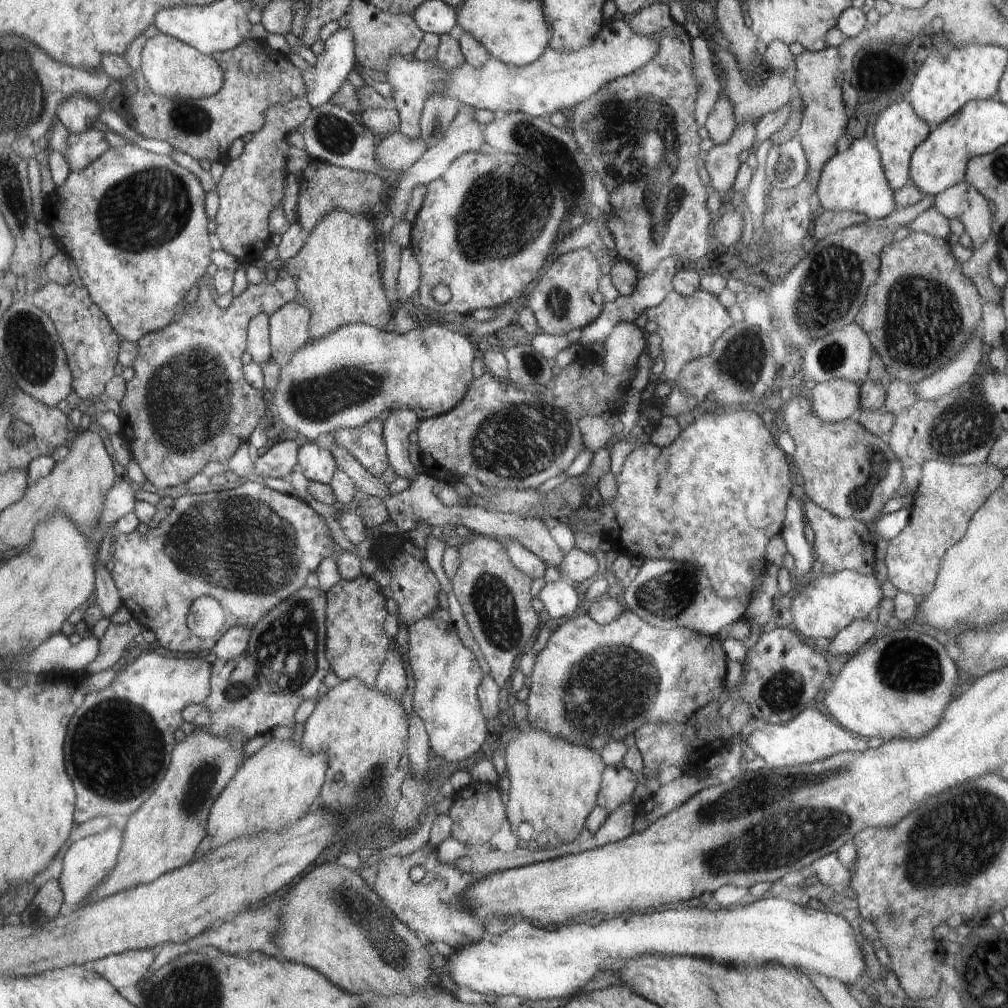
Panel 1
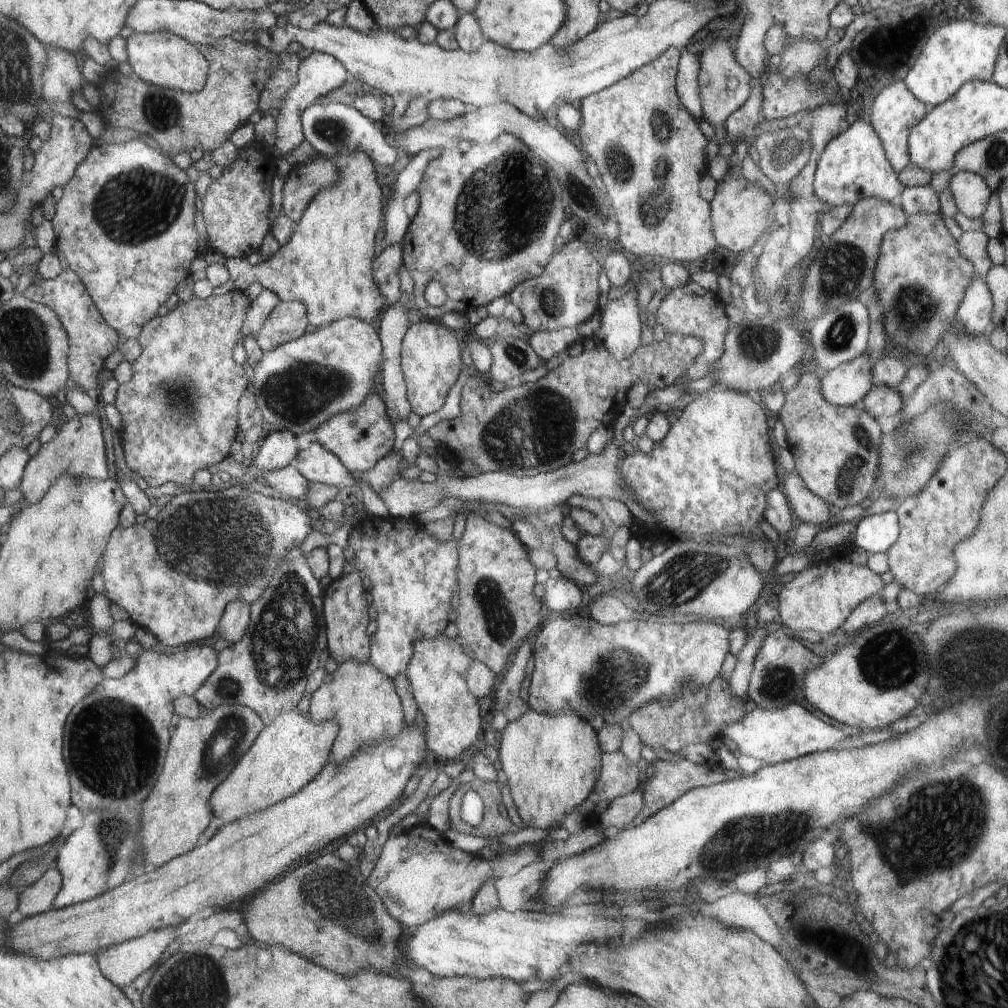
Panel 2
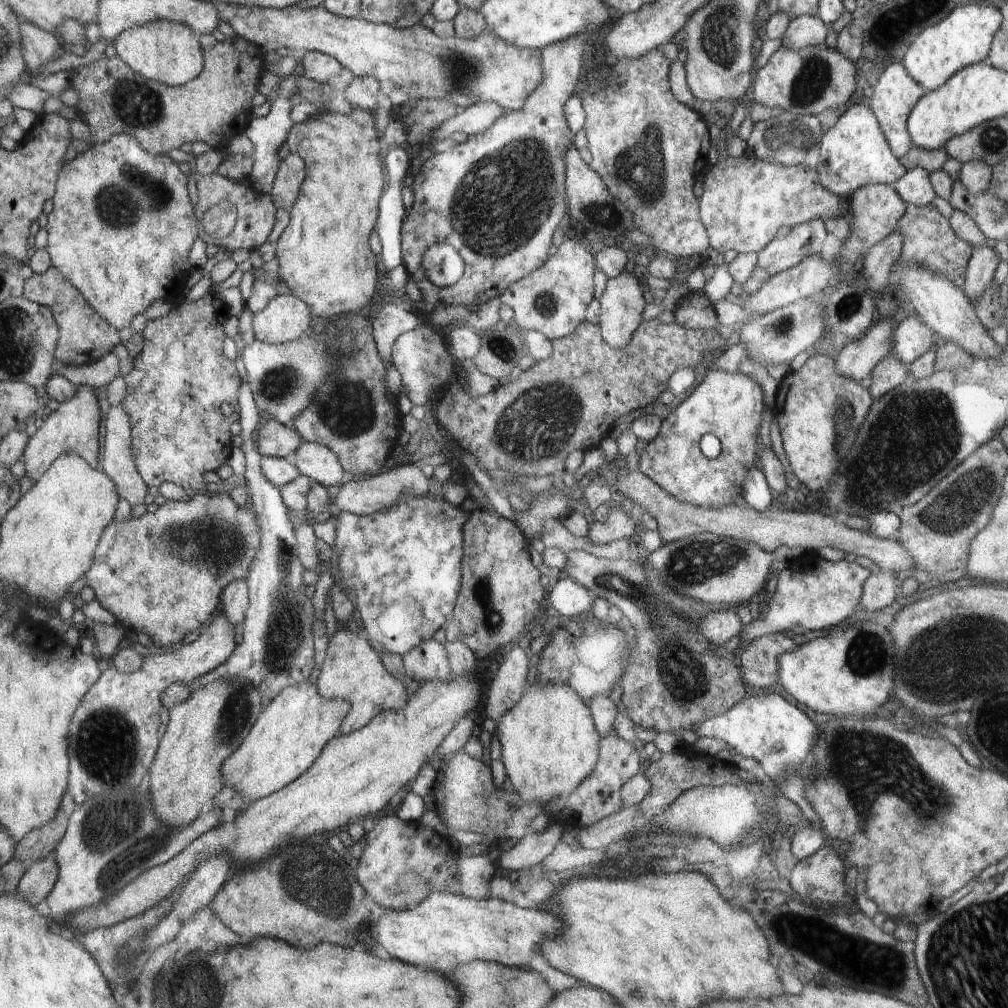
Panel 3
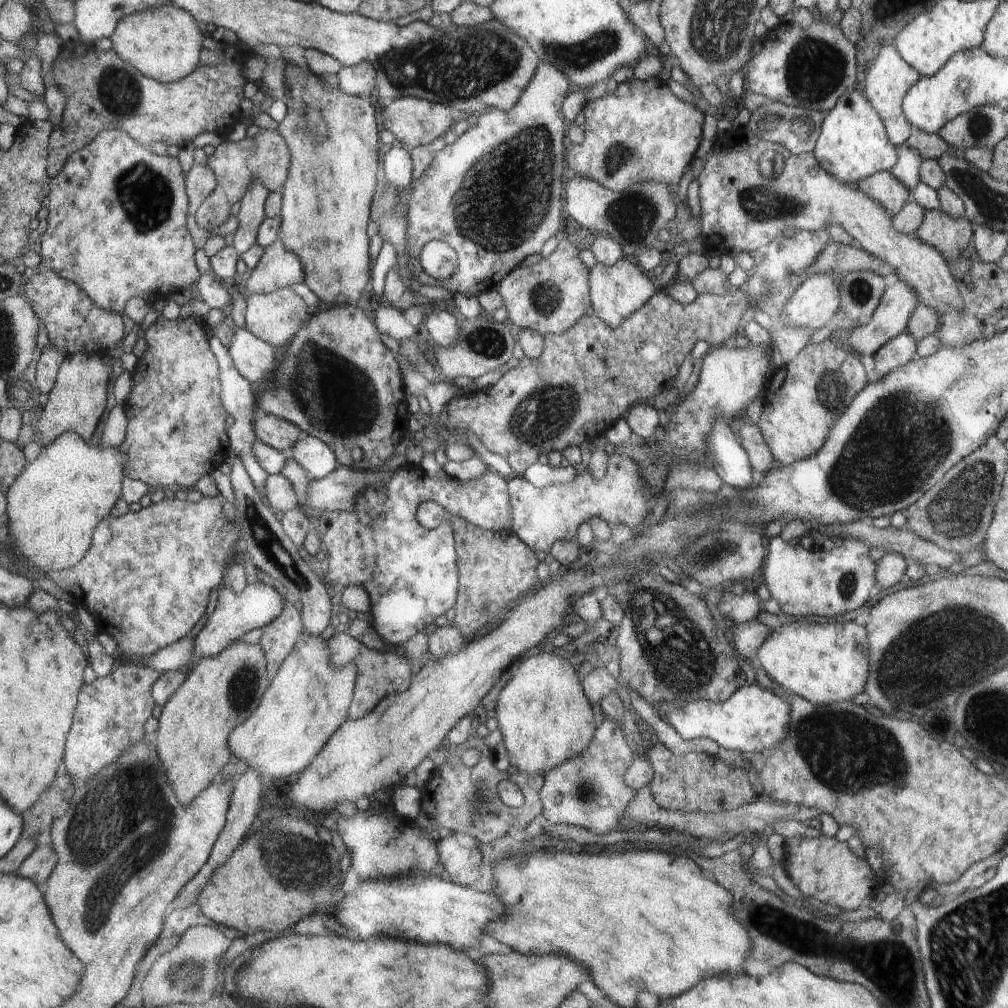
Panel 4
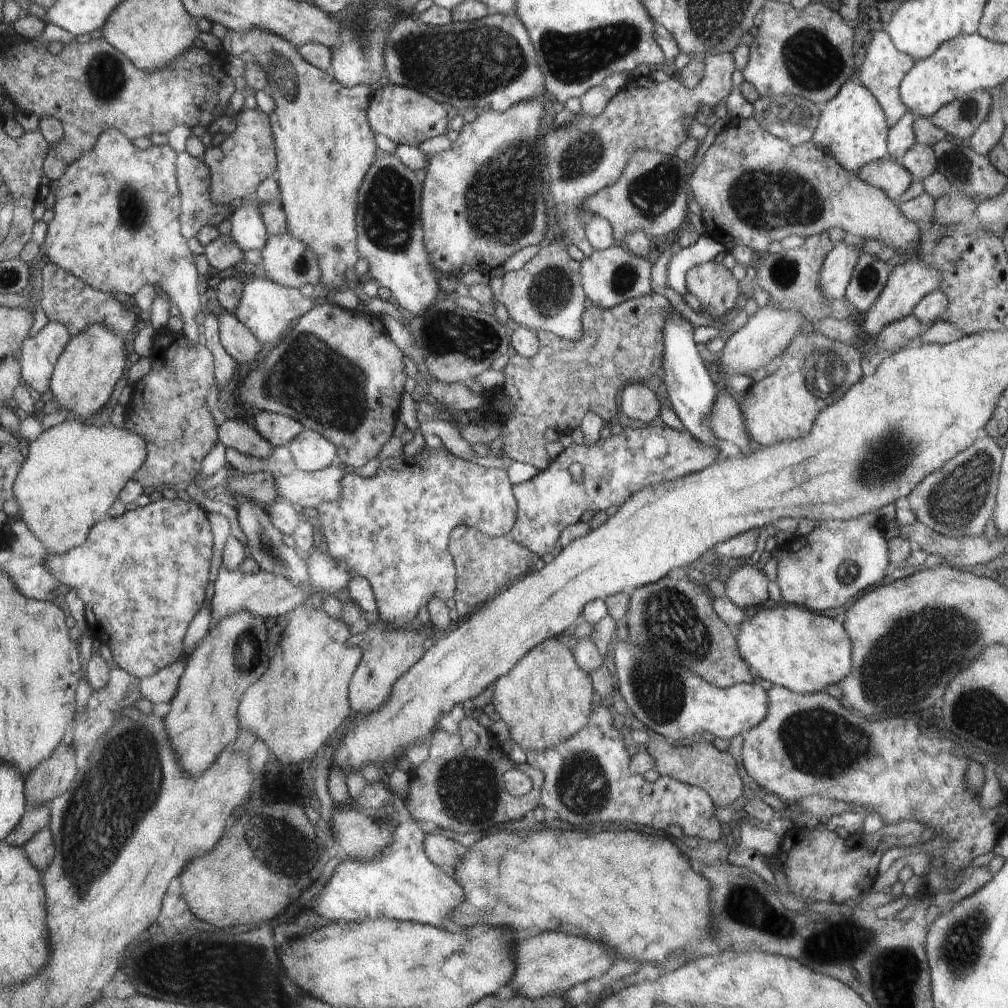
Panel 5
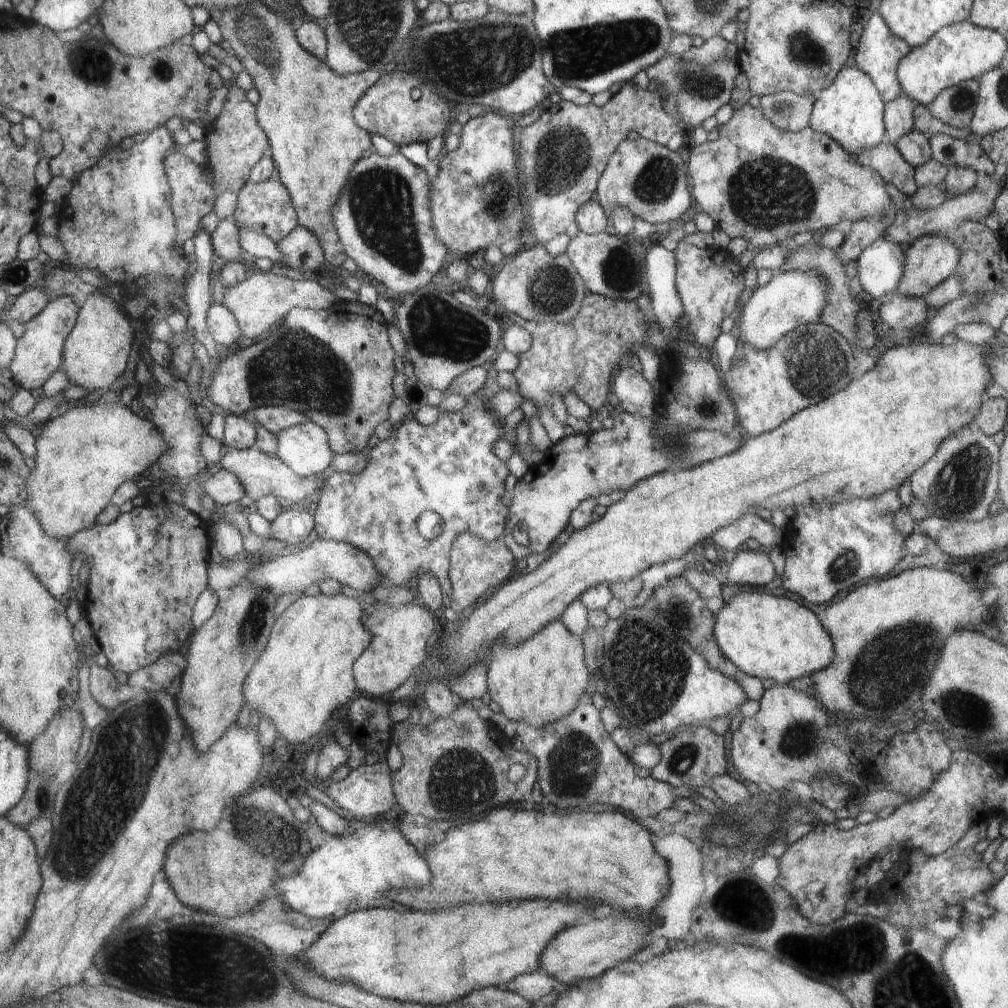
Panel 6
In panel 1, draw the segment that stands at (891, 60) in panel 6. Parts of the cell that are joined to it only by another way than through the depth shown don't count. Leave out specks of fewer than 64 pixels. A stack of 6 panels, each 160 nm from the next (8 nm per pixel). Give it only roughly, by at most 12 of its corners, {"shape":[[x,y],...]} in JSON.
{"shape":[[904,99],[880,112],[872,140],[894,192],[930,124]]}

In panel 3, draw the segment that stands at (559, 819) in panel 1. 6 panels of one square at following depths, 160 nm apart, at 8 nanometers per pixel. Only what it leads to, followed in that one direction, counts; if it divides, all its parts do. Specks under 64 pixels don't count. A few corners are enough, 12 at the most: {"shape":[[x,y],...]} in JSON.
{"shape":[[534,684],[497,724],[530,804],[575,792],[600,734],[568,684]]}

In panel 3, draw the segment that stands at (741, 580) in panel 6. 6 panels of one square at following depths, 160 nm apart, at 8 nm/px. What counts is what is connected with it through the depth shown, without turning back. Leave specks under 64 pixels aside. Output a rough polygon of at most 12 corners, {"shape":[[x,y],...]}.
{"shape":[[709,610],[698,624],[714,647],[735,642],[743,627],[731,610]]}

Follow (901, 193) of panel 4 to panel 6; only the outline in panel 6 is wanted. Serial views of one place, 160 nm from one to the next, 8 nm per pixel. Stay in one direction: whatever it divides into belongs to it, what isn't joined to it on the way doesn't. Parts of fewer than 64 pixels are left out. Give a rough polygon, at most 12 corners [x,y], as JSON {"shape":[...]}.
{"shape":[[887,141],[864,147],[858,161],[908,197],[915,168]]}

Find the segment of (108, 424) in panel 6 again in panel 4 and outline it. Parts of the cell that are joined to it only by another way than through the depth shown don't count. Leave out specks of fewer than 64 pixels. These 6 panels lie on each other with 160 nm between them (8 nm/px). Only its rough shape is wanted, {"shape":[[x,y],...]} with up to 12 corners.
{"shape":[[67,432],[9,491],[11,554],[78,564],[129,457]]}

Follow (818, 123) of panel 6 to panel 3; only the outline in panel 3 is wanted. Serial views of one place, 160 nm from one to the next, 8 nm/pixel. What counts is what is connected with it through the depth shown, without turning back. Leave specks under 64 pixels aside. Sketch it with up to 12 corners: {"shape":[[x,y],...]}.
{"shape":[[846,108],[824,132],[817,172],[844,199],[908,171],[874,112]]}

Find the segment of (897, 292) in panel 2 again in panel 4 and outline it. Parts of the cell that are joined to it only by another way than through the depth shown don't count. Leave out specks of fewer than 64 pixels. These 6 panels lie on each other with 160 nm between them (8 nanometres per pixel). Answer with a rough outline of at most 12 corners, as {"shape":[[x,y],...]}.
{"shape":[[928,209],[916,236],[949,264],[973,240],[973,225]]}

